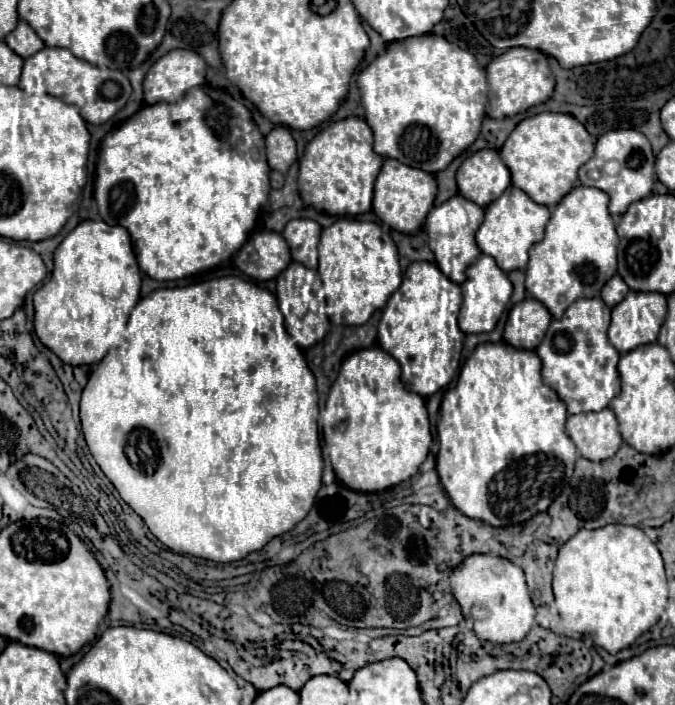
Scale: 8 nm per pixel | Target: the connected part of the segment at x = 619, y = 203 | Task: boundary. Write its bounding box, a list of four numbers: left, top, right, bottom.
[579,130,655,216]

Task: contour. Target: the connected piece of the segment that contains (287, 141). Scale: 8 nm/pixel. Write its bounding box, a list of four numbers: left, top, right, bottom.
[265,126,297,172]

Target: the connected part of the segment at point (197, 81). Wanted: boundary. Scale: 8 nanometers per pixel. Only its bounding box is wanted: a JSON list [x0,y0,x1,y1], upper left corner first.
[145,50,205,104]

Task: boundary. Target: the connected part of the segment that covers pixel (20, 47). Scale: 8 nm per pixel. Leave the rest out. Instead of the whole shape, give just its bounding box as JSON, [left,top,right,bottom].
[5,20,45,58]

